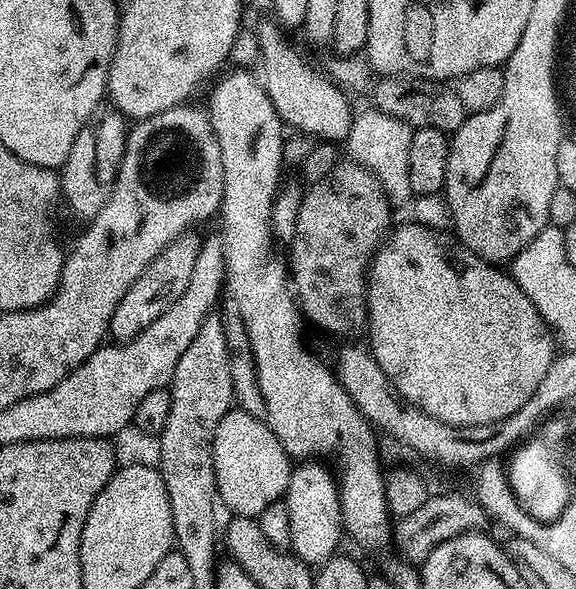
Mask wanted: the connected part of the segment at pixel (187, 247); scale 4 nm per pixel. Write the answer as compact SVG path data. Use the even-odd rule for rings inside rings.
M175 239L166 246L130 286L127 294L123 294L119 306L115 306L113 317L109 319L108 335L114 336L114 341L134 340L147 326L151 326L151 322L155 322L155 318L159 318L159 314L166 312L183 294L187 283L190 282L191 271L194 269L200 250L198 239L185 239Z

